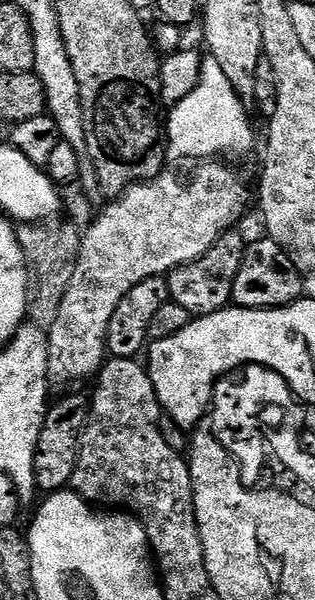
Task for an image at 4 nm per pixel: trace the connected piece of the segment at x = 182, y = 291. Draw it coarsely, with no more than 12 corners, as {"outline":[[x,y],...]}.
{"outline":[[237,227],[167,274],[190,318],[232,302],[247,248]]}

